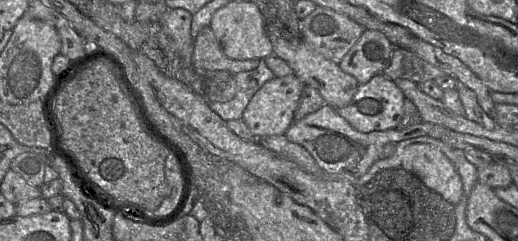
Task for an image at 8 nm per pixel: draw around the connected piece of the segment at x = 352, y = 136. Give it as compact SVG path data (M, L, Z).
M324 104L319 110L294 121L285 133L287 139L302 145L326 173L347 172L359 178L379 159L386 144L426 136L433 123L419 122L404 129L363 133L352 127L334 107Z

